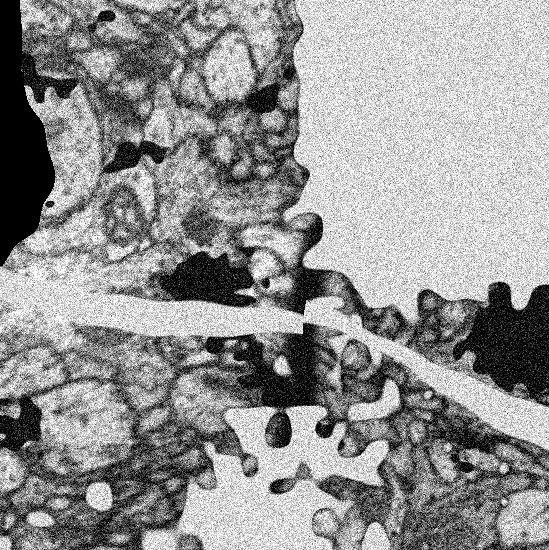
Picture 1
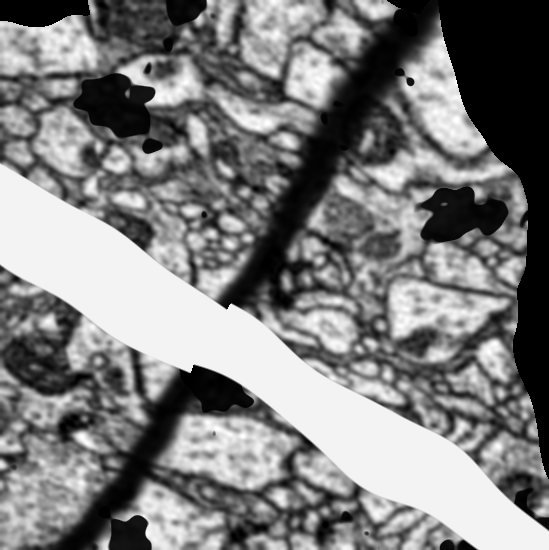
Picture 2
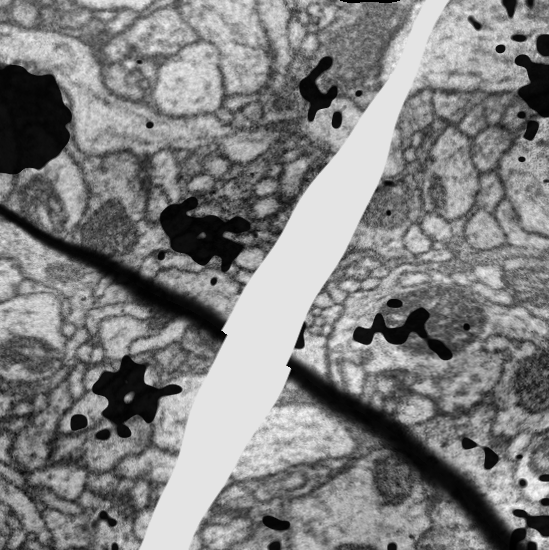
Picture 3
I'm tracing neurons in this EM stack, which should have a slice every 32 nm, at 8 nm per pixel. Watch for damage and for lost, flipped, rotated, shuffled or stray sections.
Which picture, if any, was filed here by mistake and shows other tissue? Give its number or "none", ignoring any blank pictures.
none

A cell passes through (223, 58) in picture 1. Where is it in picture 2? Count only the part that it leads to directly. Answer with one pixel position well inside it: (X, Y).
(320, 84)

